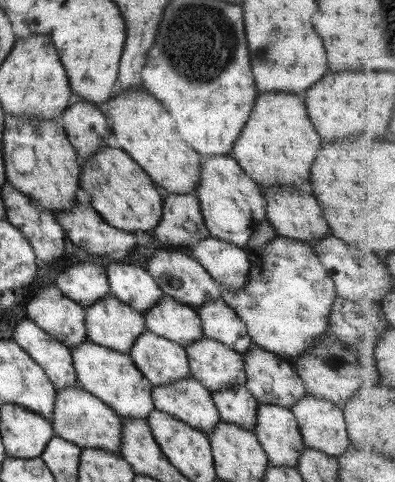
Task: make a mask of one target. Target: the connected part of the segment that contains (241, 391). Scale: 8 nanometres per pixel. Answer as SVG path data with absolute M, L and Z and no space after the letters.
M245 385L225 387L211 392L219 421L253 432L257 418L257 401Z

